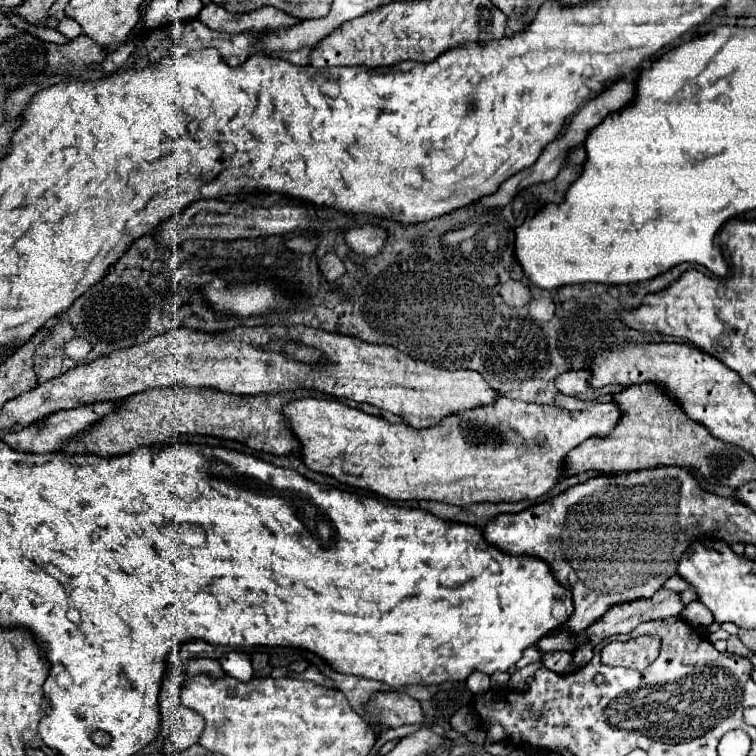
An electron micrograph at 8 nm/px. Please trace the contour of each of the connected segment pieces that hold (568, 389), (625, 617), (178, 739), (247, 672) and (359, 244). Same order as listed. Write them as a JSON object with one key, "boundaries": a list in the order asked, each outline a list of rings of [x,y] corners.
{"boundaries":[[[[579,369],[579,371],[565,371],[561,375],[555,377],[555,387],[571,397],[583,399],[583,401],[593,401],[599,395],[613,395],[617,391],[623,391],[623,387],[605,387],[605,389],[591,389],[589,383],[589,373],[587,369]]],[[[659,589],[649,599],[635,599],[629,603],[613,605],[599,621],[589,625],[583,633],[575,635],[575,649],[583,645],[583,641],[589,641],[595,647],[603,639],[615,633],[629,633],[645,621],[677,617],[683,609],[685,605],[681,601],[681,595],[669,589]]],[[[183,705],[175,707],[173,721],[175,721],[175,727],[173,727],[171,735],[165,739],[167,753],[177,753],[177,751],[183,751],[183,749],[195,745],[205,727],[203,717]]],[[[229,651],[219,659],[225,675],[235,677],[239,681],[249,681],[253,677],[253,667],[251,667],[251,659],[247,653],[243,651]]],[[[359,225],[347,231],[349,247],[361,255],[377,253],[377,249],[381,249],[381,241],[385,241],[385,231],[375,225]]]]}

